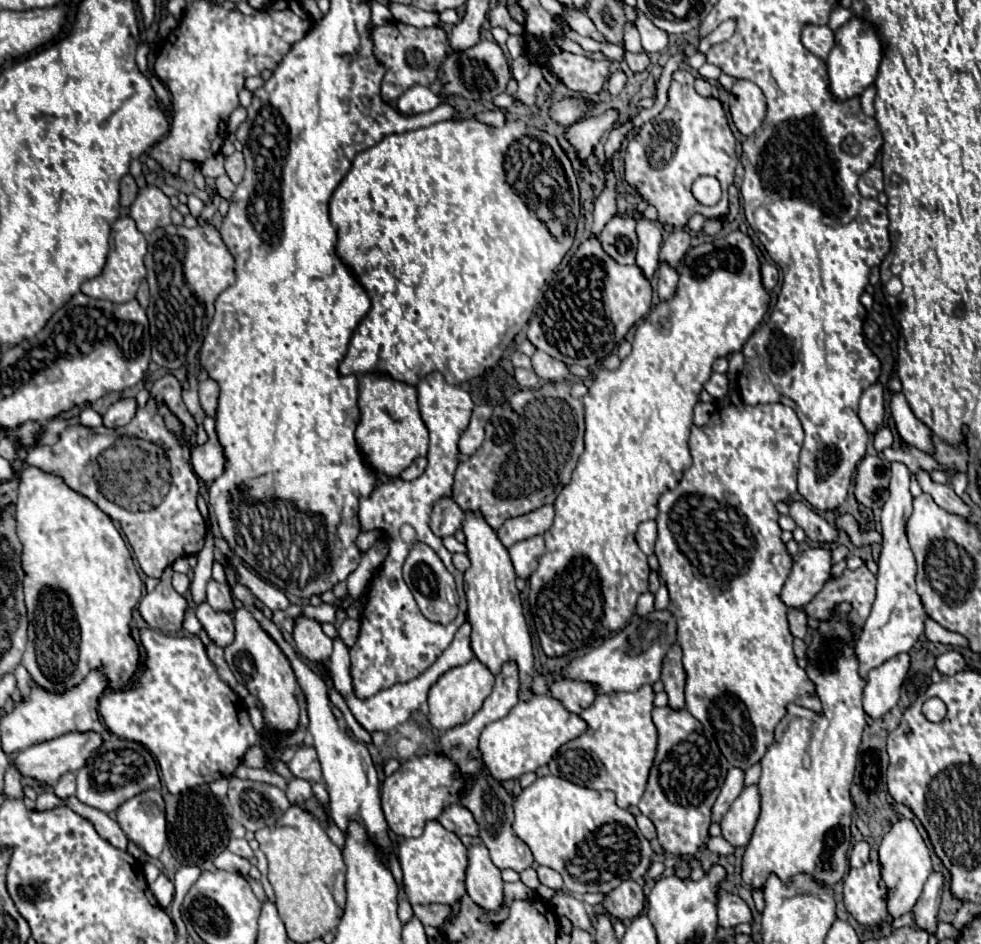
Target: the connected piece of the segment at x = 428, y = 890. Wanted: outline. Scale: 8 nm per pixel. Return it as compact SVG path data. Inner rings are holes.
M431 820L419 838L403 838L397 858L403 870L403 890L411 904L455 904L465 894L467 848L437 820Z

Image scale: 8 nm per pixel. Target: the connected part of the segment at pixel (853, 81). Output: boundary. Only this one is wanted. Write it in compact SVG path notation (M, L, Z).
M851 18L845 26L841 26L835 32L835 46L825 60L831 96L839 102L861 96L863 90L873 84L873 80L877 76L879 62L881 62L881 42L879 42L875 26L869 22Z

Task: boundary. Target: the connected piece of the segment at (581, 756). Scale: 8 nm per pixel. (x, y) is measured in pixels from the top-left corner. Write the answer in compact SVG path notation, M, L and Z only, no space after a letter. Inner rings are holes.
M641 686L635 692L597 696L595 702L579 714L587 722L587 730L557 750L549 762L551 774L565 778L577 786L611 790L617 796L619 808L637 804L643 796L657 746L657 730L651 722L651 710L651 686Z

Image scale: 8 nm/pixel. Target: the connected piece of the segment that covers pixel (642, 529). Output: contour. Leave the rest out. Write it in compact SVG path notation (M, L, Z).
M655 520L641 522L641 524L639 524L639 528L637 528L637 534L635 534L635 540L637 540L639 548L641 548L647 556L651 556L651 554L653 554L655 538L657 538L657 526L655 526Z

